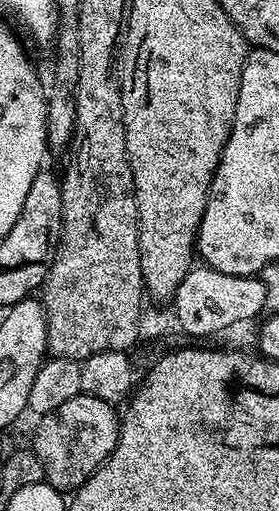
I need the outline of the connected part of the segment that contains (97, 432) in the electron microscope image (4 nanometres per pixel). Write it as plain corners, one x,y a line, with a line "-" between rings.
81,393
36,421
33,449
41,460
47,484
62,492
74,492
87,483
119,442
121,418
115,410
112,403

